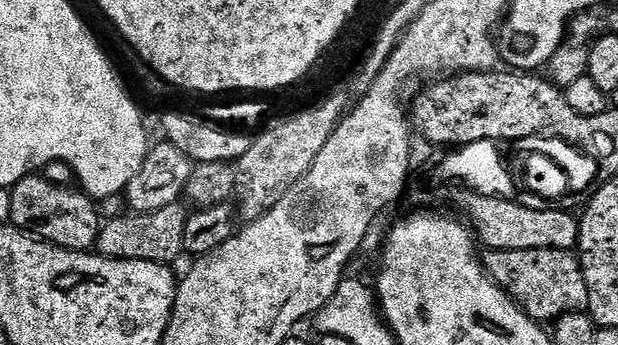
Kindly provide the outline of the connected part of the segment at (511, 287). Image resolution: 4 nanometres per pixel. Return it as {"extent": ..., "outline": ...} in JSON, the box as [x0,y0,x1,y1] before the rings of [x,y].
{"extent":[483,250,589,324],"outline":[[[491,250],[483,254],[486,272],[513,297],[523,313],[538,324],[552,323],[565,314],[584,311],[589,305],[587,284],[576,253],[568,250]]]}

